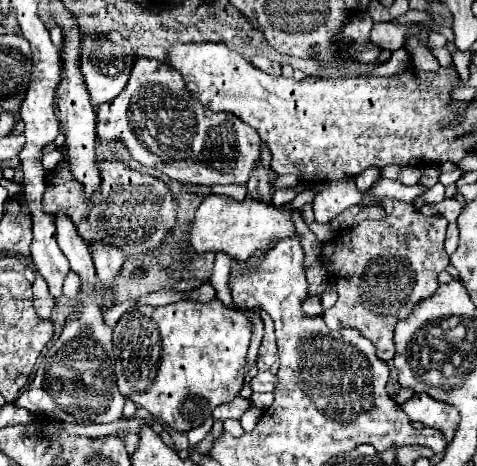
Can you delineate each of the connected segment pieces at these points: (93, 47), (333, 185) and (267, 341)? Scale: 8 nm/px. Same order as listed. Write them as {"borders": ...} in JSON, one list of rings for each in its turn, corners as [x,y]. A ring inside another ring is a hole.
{"borders":[[[[106,32],[106,34],[86,34],[82,36],[80,44],[80,72],[84,76],[84,82],[88,86],[92,102],[108,102],[116,98],[122,90],[124,84],[128,82],[128,70],[132,70],[132,46],[128,40],[118,34],[118,32]]],[[[332,180],[326,190],[314,196],[316,222],[326,224],[332,220],[332,216],[338,216],[354,204],[360,204],[360,200],[362,194],[356,190],[354,180]]],[[[260,310],[260,318],[264,322],[264,338],[262,338],[262,344],[259,347],[259,356],[264,356],[264,350],[273,350],[273,354],[277,355],[276,336],[274,331],[274,324],[272,324],[272,318]]]]}

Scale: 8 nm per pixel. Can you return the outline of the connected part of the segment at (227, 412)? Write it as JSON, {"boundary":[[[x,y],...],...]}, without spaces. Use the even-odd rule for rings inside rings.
{"boundary":[[[236,398],[236,400],[232,400],[230,404],[220,404],[220,408],[216,408],[214,412],[212,412],[212,418],[214,420],[228,420],[228,418],[234,418],[234,420],[240,420],[242,418],[242,414],[248,410],[248,406],[250,406],[250,400],[244,400],[244,398]]]}

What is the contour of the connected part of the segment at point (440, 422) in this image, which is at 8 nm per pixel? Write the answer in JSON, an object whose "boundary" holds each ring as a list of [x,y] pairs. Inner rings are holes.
{"boundary":[[[414,394],[408,402],[400,404],[400,410],[408,416],[410,422],[422,422],[424,426],[436,428],[444,434],[446,442],[450,444],[460,422],[460,414],[456,408],[438,402],[424,394]]]}

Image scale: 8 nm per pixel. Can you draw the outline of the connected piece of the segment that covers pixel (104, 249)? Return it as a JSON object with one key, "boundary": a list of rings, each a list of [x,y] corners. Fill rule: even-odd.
{"boundary":[[[94,240],[94,242],[90,242],[90,254],[92,254],[98,278],[102,282],[112,282],[124,262],[122,250],[118,250],[114,244],[110,244],[106,240],[102,240],[102,242]]]}

